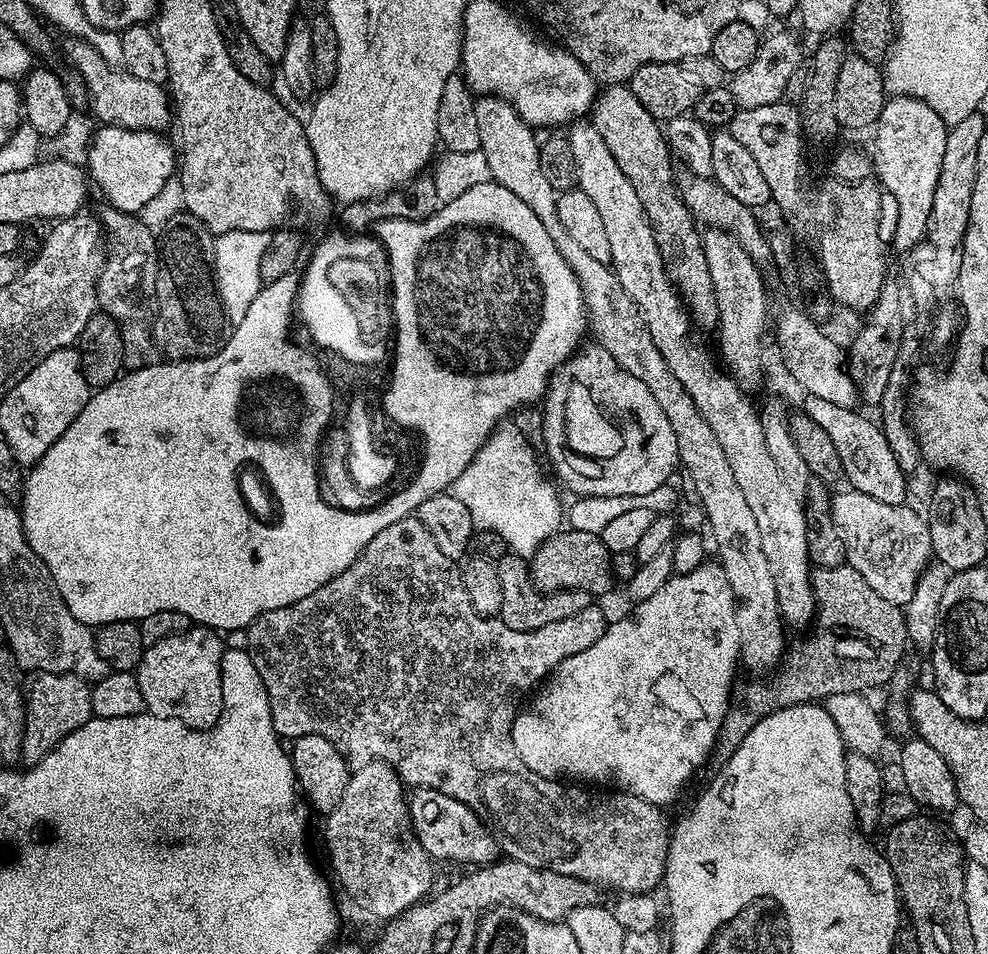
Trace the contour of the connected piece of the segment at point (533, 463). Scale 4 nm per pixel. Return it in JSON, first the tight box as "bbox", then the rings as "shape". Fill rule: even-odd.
{"bbox":[451,422,562,558],"shape":[[[501,422],[488,435],[472,461],[452,483],[451,493],[470,510],[473,525],[479,530],[494,530],[515,555],[531,558],[550,537],[561,531],[562,510],[554,489],[540,473],[536,452],[516,424]]]}

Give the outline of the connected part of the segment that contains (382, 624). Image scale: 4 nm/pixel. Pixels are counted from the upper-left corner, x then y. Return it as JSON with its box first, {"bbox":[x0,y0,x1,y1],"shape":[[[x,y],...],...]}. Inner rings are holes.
{"bbox":[246,515,670,894],"shape":[[[410,515],[394,522],[394,526],[386,526],[382,534],[374,534],[374,538],[370,538],[368,545],[360,551],[357,560],[346,570],[342,570],[342,574],[338,574],[333,580],[314,590],[314,594],[306,594],[306,598],[290,606],[263,612],[246,629],[248,635],[246,651],[252,656],[254,666],[266,688],[272,711],[272,725],[277,736],[281,738],[295,738],[306,734],[325,736],[331,744],[346,750],[349,757],[366,756],[362,758],[379,758],[387,762],[405,785],[436,788],[450,798],[475,802],[485,813],[488,811],[496,819],[497,826],[522,851],[529,852],[524,854],[549,872],[557,872],[585,885],[601,884],[604,888],[613,888],[613,893],[616,894],[642,894],[643,892],[652,894],[657,891],[655,888],[661,887],[668,857],[670,823],[668,824],[667,818],[664,817],[665,809],[659,804],[651,804],[642,798],[631,796],[623,790],[583,792],[580,789],[583,787],[563,788],[560,785],[563,783],[559,779],[535,776],[522,762],[512,741],[512,723],[516,720],[516,713],[521,707],[519,696],[523,692],[530,691],[536,681],[539,683],[545,677],[551,676],[552,671],[560,665],[564,657],[578,654],[586,650],[586,646],[594,646],[594,642],[602,638],[609,623],[610,617],[598,606],[591,606],[581,613],[572,615],[571,618],[562,618],[562,622],[550,622],[538,630],[529,632],[510,630],[510,626],[506,626],[498,618],[480,616],[474,610],[474,606],[470,606],[470,594],[466,594],[464,589],[457,561],[442,554],[442,550],[438,550],[438,542],[434,542],[434,537],[430,535],[430,530],[426,530],[426,526],[422,526],[422,522],[417,520],[415,515]]]}

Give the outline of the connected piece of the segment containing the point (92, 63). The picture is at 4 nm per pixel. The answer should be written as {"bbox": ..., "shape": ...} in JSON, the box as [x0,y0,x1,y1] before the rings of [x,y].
{"bbox":[62,38,174,133],"shape":[[[72,38],[67,42],[69,44],[62,48],[63,55],[64,52],[68,55],[68,60],[72,63],[69,65],[83,80],[88,91],[88,104],[93,114],[100,119],[101,125],[163,133],[164,127],[173,123],[174,108],[170,103],[169,93],[161,85],[142,82],[142,78],[134,78],[128,72],[109,67],[83,40]]]}

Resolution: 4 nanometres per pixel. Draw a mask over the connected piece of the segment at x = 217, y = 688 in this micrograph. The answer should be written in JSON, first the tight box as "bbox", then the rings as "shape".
{"bbox":[134,626,226,730],"shape":[[[192,626],[182,634],[167,636],[158,642],[147,645],[140,659],[140,665],[134,670],[138,690],[142,690],[145,709],[154,716],[162,717],[166,722],[180,720],[188,727],[197,730],[213,728],[220,719],[221,708],[224,707],[222,661],[226,644],[223,644],[219,639],[223,640],[211,628]]]}

